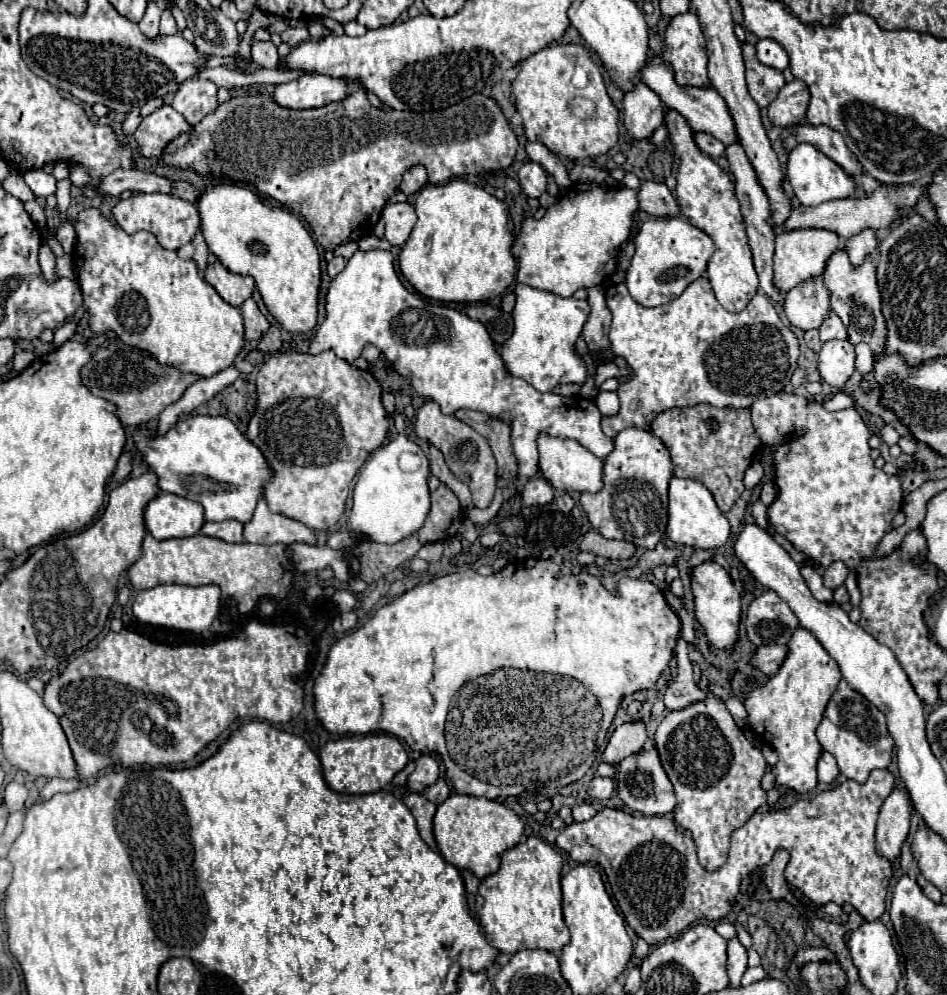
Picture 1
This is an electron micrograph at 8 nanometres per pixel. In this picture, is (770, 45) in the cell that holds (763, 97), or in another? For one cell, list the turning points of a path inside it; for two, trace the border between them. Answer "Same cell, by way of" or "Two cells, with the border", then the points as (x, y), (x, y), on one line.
Two cells, with the border (756, 45), (757, 57), (758, 60), (762, 62), (762, 64), (770, 66), (770, 68), (775, 68), (776, 70), (783, 71)

